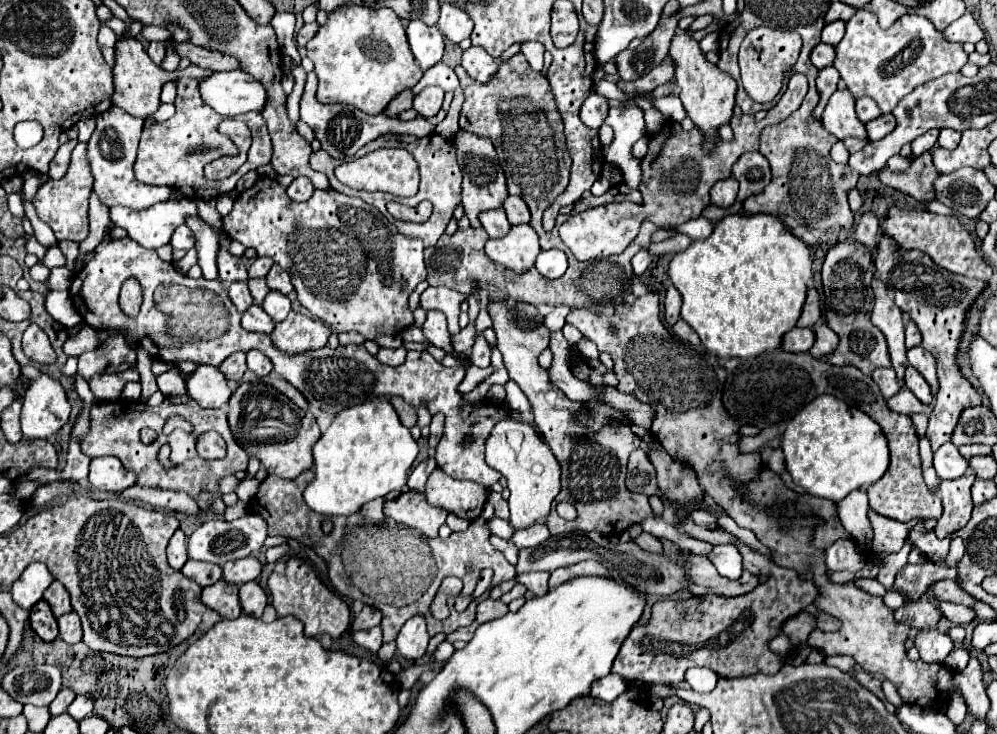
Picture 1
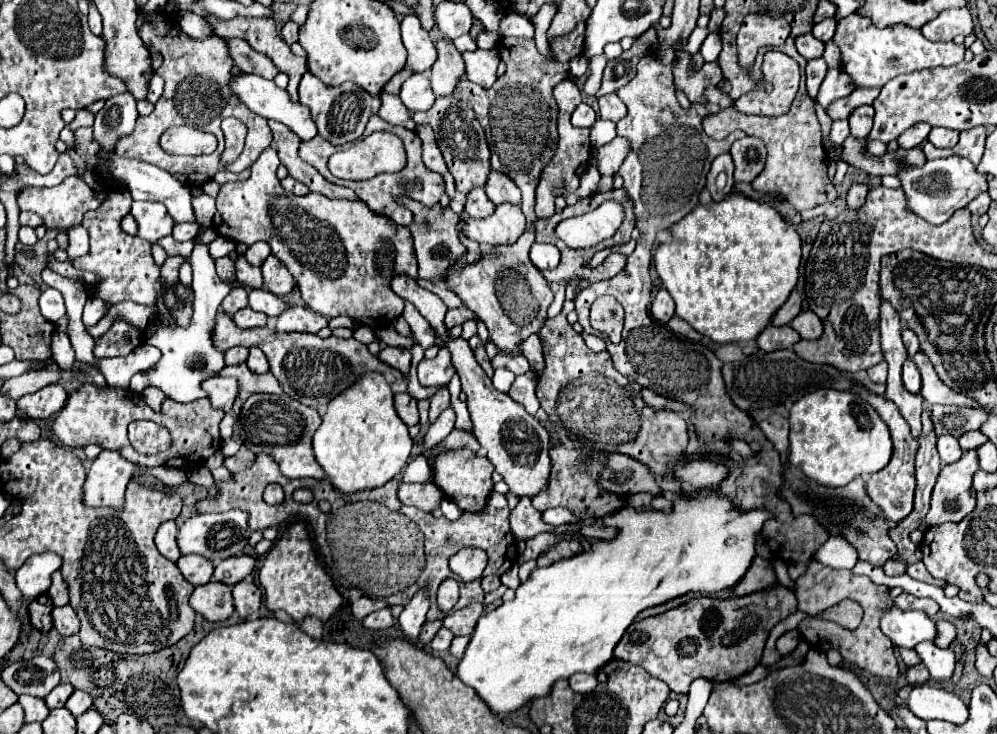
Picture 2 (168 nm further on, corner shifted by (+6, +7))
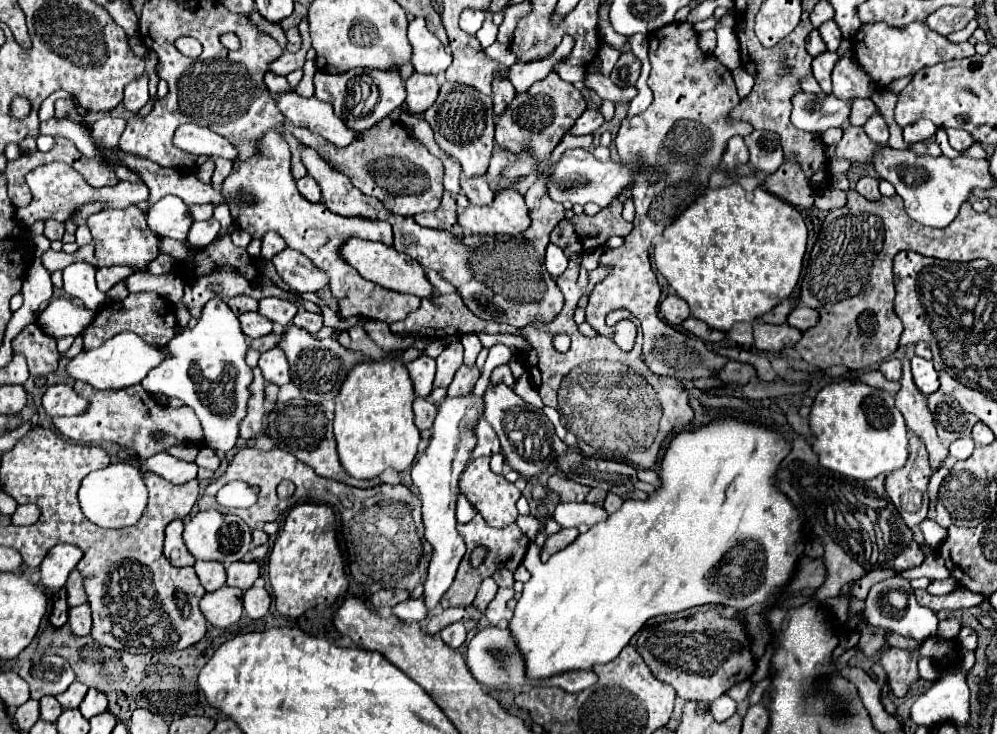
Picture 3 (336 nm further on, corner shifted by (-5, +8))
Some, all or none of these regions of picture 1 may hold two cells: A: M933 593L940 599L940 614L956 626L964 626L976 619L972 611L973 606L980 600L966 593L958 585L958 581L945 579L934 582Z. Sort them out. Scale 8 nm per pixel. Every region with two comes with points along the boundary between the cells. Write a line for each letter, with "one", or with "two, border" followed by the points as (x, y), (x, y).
A: two, border (940, 600), (961, 603), (971, 609)

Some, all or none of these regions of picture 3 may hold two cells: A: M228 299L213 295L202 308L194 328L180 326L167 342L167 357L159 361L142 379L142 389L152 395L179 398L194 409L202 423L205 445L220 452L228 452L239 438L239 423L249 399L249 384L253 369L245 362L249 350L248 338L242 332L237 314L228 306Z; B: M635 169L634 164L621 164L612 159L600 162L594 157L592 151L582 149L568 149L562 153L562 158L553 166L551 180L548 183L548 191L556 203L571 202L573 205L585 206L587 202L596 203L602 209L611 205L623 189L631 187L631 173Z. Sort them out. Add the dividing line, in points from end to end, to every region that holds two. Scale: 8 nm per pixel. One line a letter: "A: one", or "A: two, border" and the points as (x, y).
A: one
B: one

